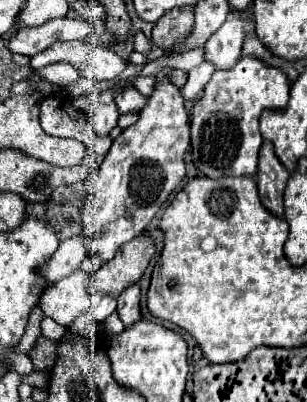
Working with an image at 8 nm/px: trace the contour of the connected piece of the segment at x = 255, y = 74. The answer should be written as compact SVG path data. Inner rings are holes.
M243 57L229 71L215 71L205 87L203 99L191 111L191 147L195 167L211 177L257 173L257 155L263 143L259 117L265 109L285 109L289 103L289 81L283 71L267 67L255 57Z

